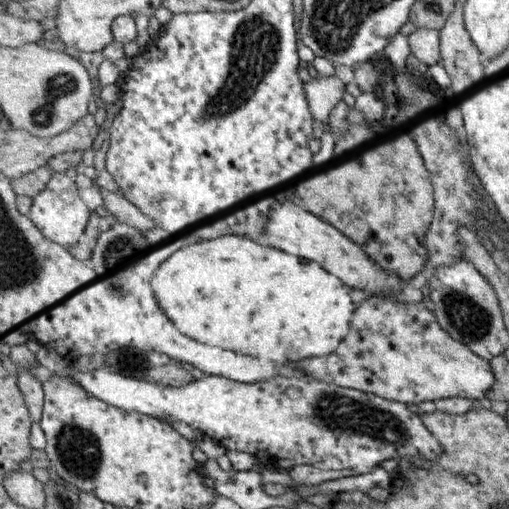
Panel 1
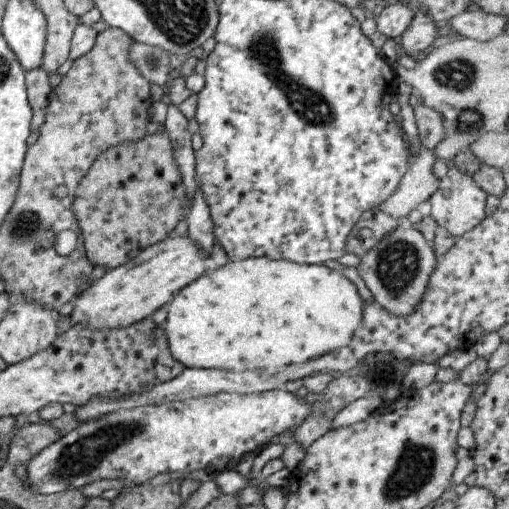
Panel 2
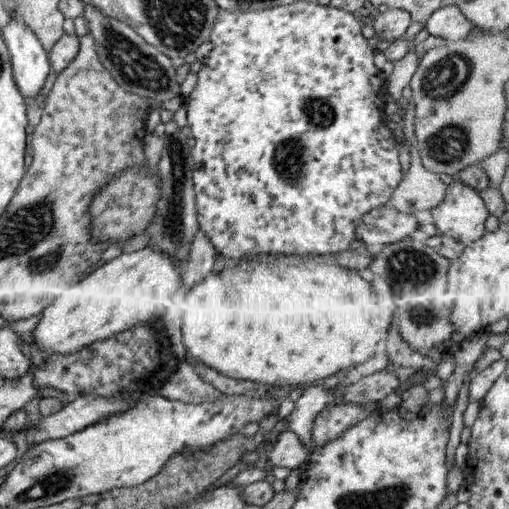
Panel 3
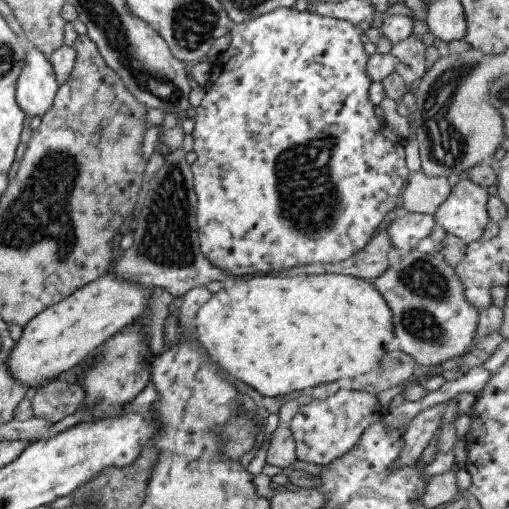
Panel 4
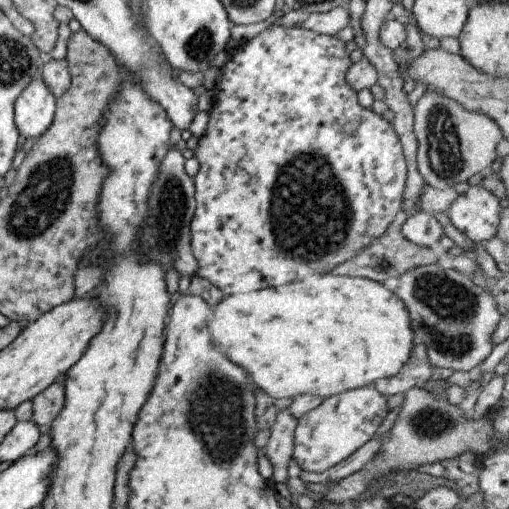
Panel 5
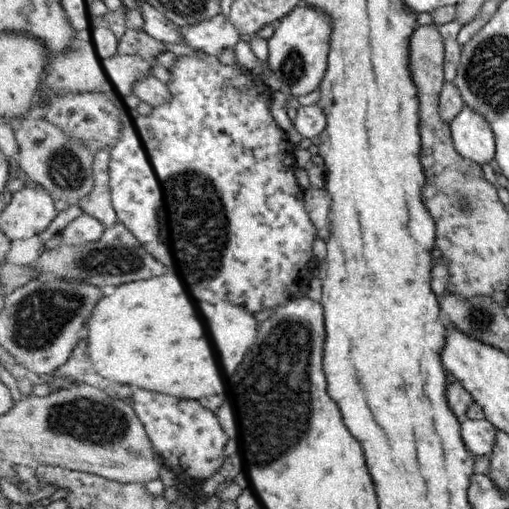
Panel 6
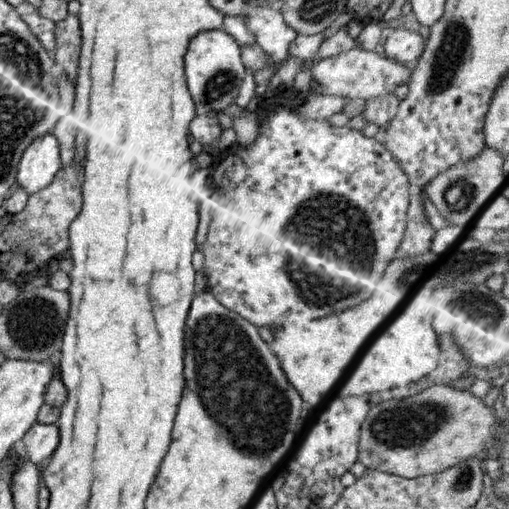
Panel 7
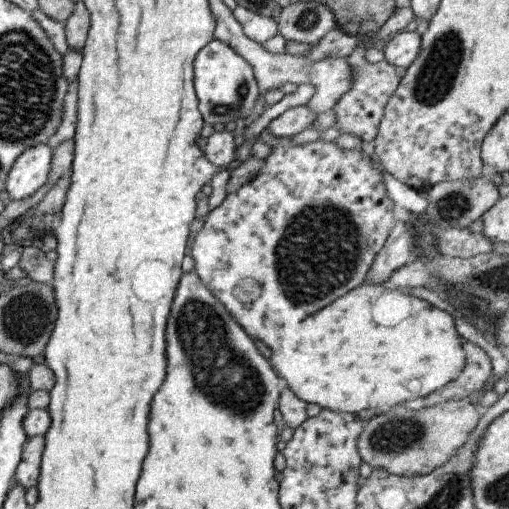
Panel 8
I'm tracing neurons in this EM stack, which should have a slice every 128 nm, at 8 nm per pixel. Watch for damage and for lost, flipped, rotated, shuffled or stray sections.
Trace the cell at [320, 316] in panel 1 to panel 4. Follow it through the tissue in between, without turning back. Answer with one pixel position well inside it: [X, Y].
[306, 331]

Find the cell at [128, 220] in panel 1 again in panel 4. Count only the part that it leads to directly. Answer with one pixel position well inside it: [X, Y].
[423, 195]

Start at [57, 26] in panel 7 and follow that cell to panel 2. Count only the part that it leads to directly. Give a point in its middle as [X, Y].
[40, 256]

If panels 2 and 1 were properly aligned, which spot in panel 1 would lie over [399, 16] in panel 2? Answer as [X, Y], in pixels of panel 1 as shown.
[114, 25]

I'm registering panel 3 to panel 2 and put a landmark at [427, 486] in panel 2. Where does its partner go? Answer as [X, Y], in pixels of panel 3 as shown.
[429, 498]

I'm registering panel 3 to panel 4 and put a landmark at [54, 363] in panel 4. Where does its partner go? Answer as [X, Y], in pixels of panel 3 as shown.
[48, 362]

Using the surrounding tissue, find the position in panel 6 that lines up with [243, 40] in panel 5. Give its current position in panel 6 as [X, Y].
[255, 44]

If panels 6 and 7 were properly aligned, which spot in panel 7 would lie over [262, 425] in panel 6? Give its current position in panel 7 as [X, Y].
[249, 431]

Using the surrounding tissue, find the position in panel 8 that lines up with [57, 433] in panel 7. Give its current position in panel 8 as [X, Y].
[43, 423]

